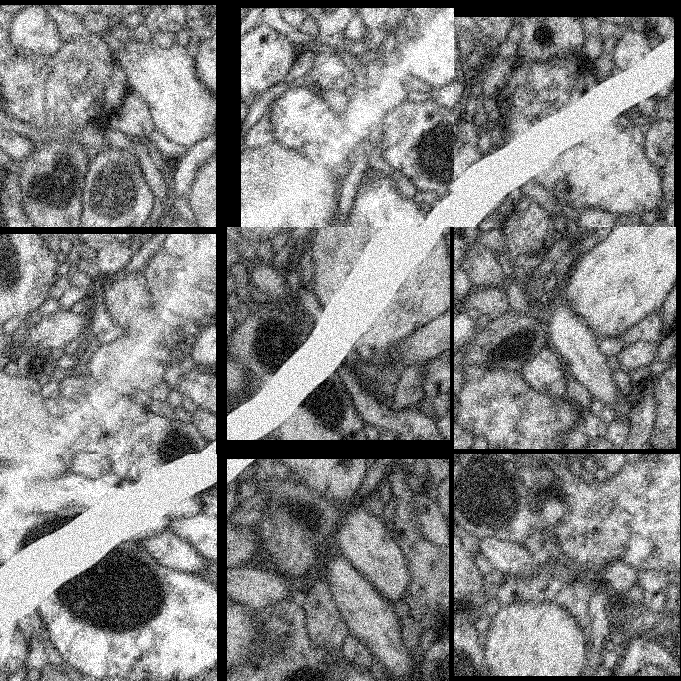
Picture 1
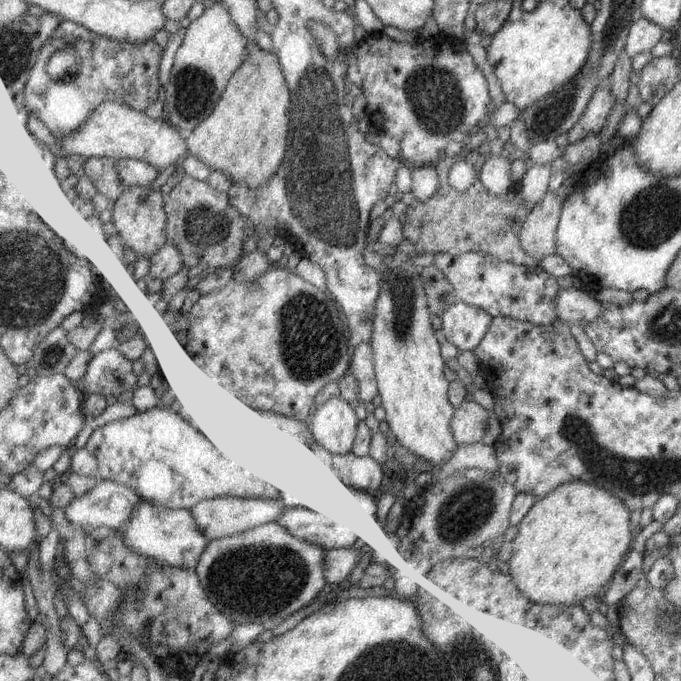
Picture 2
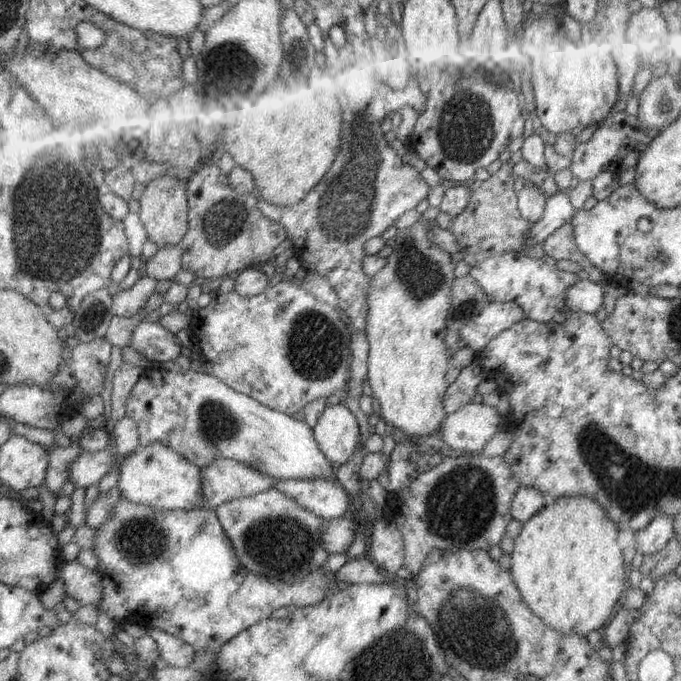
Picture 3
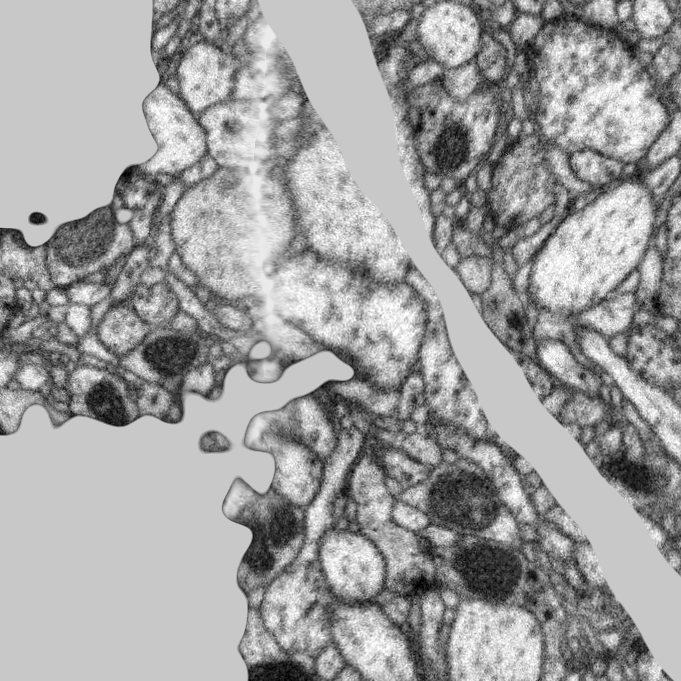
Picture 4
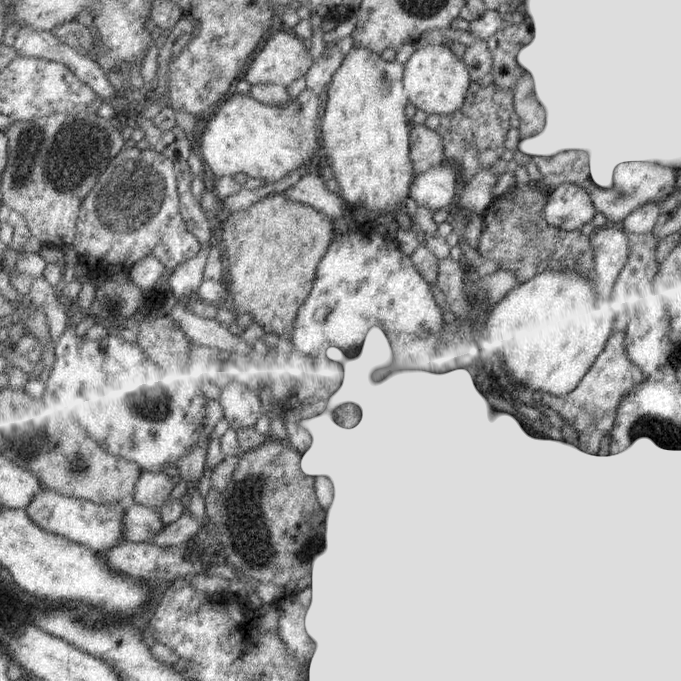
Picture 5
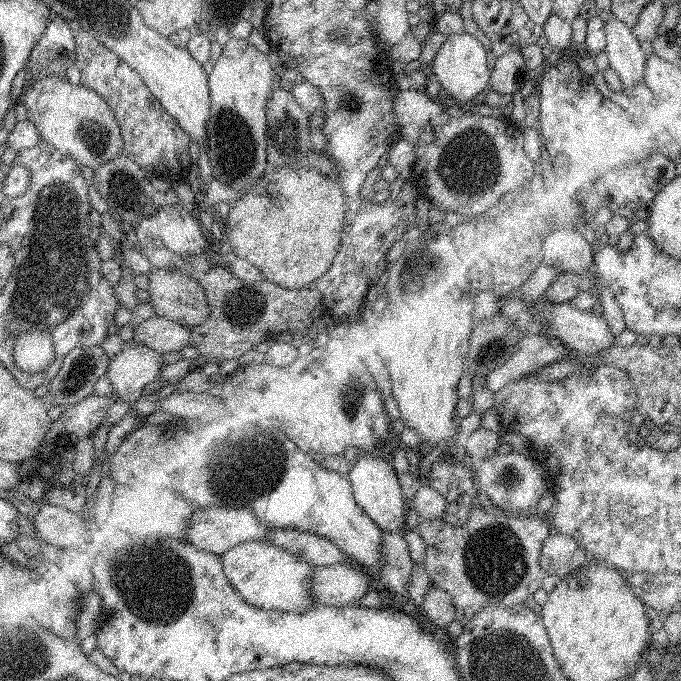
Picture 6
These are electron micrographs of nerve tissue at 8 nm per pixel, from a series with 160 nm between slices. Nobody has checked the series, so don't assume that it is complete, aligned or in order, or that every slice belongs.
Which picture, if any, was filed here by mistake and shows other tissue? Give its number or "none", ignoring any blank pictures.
none

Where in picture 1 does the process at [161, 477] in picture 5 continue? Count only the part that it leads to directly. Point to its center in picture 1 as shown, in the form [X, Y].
[93, 462]

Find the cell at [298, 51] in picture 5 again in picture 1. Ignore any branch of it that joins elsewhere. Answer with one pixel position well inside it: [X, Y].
[263, 58]

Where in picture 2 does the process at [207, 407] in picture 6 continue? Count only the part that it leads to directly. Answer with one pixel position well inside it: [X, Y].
[112, 372]

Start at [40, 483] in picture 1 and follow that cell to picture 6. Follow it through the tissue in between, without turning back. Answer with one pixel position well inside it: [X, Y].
[217, 530]

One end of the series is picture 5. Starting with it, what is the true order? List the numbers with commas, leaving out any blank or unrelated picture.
5, 4, 1, 6, 3, 2

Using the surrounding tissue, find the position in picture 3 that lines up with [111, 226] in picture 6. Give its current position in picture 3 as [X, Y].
[111, 165]

